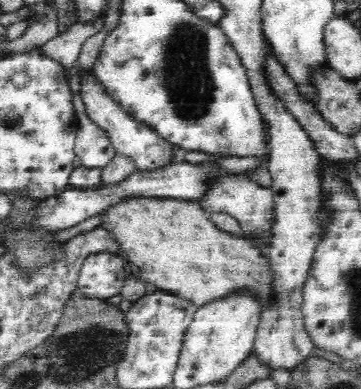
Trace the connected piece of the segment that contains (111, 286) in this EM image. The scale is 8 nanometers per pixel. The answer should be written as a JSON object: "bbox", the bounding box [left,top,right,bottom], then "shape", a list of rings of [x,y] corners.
{"bbox":[76,253,125,300],"shape":[[[98,253],[83,261],[76,287],[89,299],[107,300],[123,291],[125,265],[120,255]]]}

